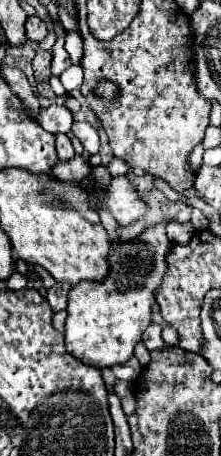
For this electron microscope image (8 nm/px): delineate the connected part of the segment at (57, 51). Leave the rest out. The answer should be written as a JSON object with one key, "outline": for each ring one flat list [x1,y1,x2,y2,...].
{"outline":[[52,19,52,25,54,25,54,33,56,33,56,43,52,47,52,75,58,77,72,63,70,63,70,55,64,49,64,33,66,33,64,27,56,19]]}

